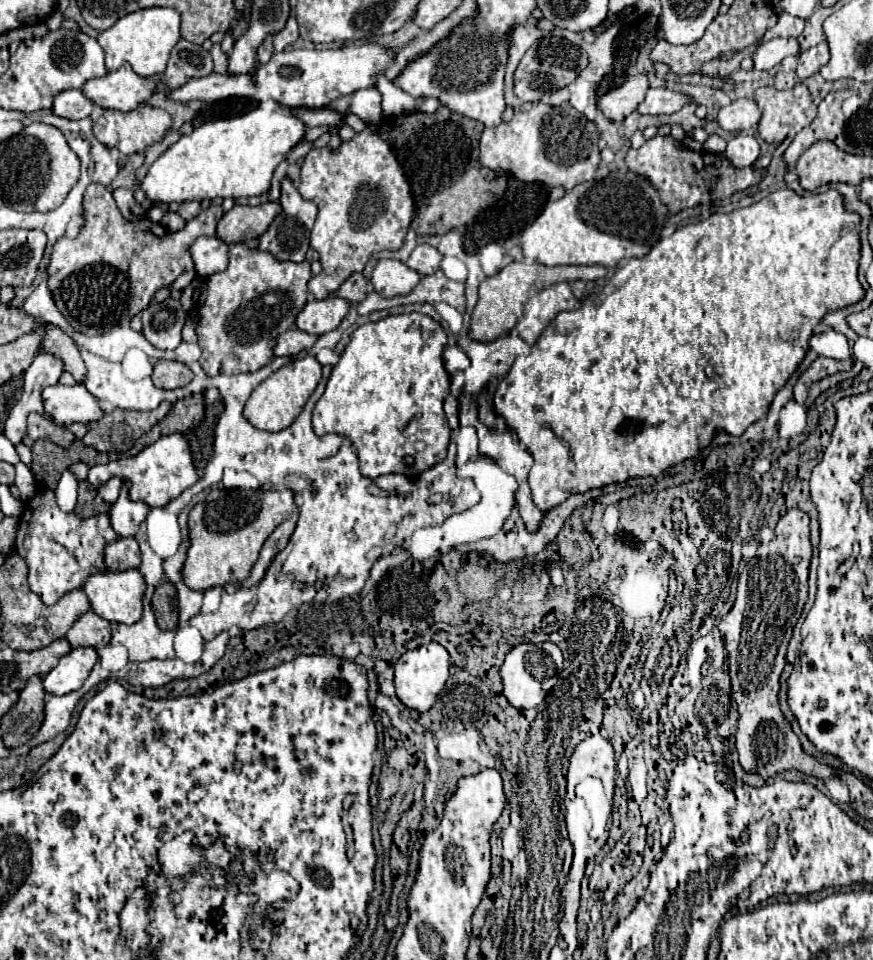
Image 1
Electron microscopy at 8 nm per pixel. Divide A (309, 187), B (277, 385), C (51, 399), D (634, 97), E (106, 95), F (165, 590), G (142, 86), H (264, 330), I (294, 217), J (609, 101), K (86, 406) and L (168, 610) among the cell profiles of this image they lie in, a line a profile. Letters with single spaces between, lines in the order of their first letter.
A
B
C K
D J
E G
F L
H
I

